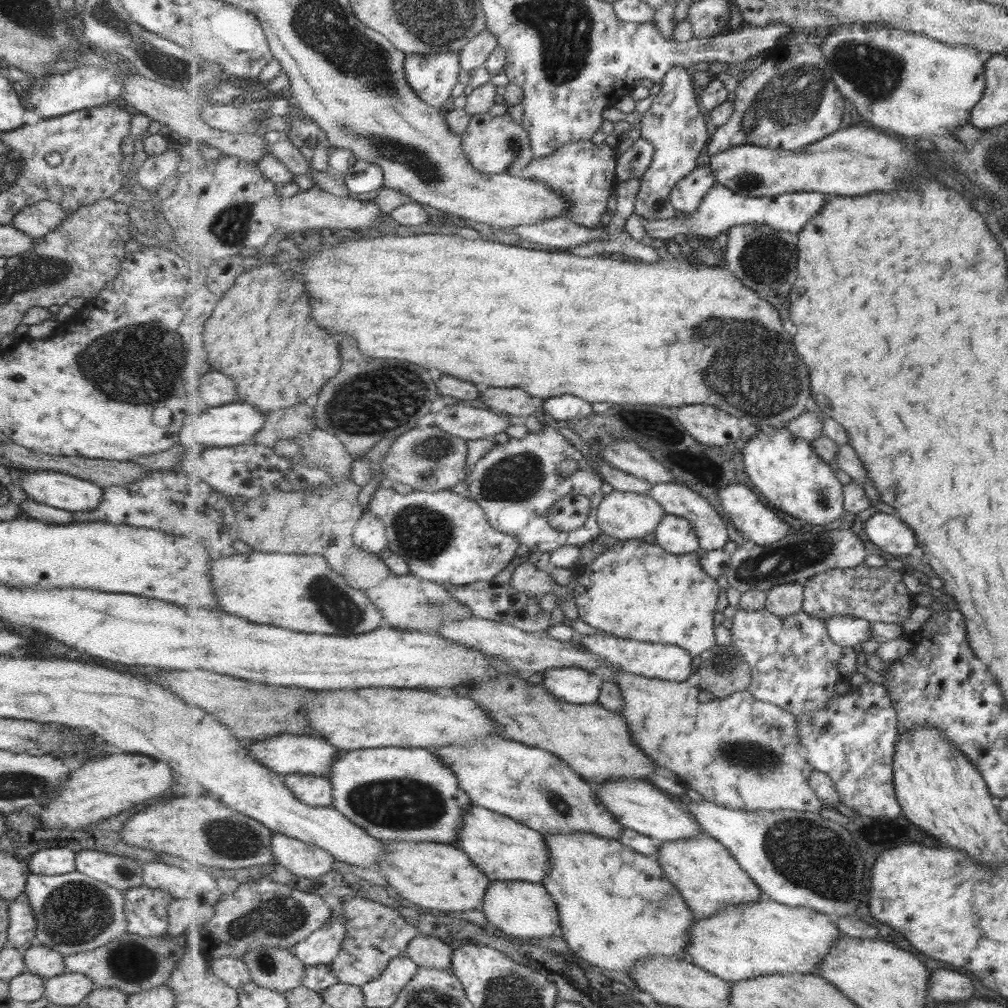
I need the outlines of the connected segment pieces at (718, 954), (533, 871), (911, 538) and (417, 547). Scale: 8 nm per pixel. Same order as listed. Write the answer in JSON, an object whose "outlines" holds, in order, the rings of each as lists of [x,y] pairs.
{"outlines":[[[[771,899],[745,905],[729,905],[714,915],[695,921],[691,930],[690,945],[686,946],[688,960],[729,982],[741,982],[771,974],[818,975],[823,970],[822,960],[827,958],[832,946],[845,936],[832,916],[809,907],[789,906]]],[[[484,806],[466,812],[458,847],[493,881],[527,881],[543,884],[550,872],[550,845],[545,835]]],[[[876,513],[863,525],[867,540],[881,548],[885,557],[905,558],[918,546],[915,532],[891,514]]],[[[382,482],[376,488],[374,497],[370,501],[369,511],[375,512],[375,514],[379,514],[379,517],[385,521],[386,535],[390,539],[391,550],[395,550],[397,554],[403,556],[407,562],[407,565],[410,567],[411,574],[423,580],[432,580],[439,583],[453,583],[455,586],[470,585],[471,583],[477,581],[492,581],[499,573],[503,573],[506,570],[506,566],[511,566],[511,560],[515,558],[515,554],[517,554],[517,550],[519,550],[519,545],[522,544],[522,542],[520,542],[518,539],[519,537],[505,534],[503,531],[499,531],[495,529],[495,527],[491,526],[487,512],[483,510],[483,507],[481,507],[479,503],[469,499],[468,496],[464,497],[462,495],[455,494],[455,492],[450,492],[449,490],[443,490],[439,492],[413,490],[411,493],[405,495],[399,494],[399,492],[395,492],[392,484]]]]}

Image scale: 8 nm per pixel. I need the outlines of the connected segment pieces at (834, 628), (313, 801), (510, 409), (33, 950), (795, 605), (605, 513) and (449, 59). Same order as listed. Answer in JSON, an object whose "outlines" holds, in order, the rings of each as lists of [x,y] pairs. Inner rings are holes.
{"outlines":[[[[841,616],[825,619],[831,639],[843,647],[873,640],[873,623],[865,619]]],[[[289,774],[286,785],[297,798],[311,806],[331,807],[334,801],[334,786],[328,777],[313,774]]],[[[483,387],[480,400],[490,409],[512,416],[533,415],[538,398],[521,388]]],[[[36,943],[22,952],[22,961],[26,972],[40,977],[42,980],[60,976],[66,972],[63,966],[63,957],[55,950]]],[[[799,582],[779,584],[766,591],[766,609],[779,616],[793,616],[804,605],[805,585]]],[[[615,488],[605,495],[598,510],[598,522],[603,536],[616,537],[619,540],[642,539],[657,533],[666,516],[667,511],[663,509],[662,504],[651,496]]],[[[408,54],[405,65],[407,81],[419,98],[435,108],[443,108],[460,80],[460,54]]]]}

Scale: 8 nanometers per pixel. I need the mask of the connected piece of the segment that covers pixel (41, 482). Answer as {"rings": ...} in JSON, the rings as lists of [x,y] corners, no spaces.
{"rings":[[[21,471],[16,484],[31,501],[69,513],[93,510],[101,504],[102,490],[88,480],[55,471]]]}

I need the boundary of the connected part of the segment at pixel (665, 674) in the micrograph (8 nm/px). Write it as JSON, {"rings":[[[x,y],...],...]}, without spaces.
{"rings":[[[604,632],[583,636],[581,641],[588,650],[601,654],[603,658],[619,666],[623,671],[642,677],[683,682],[694,673],[694,656],[680,646],[635,641],[607,635]]]}

